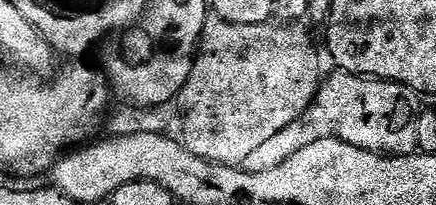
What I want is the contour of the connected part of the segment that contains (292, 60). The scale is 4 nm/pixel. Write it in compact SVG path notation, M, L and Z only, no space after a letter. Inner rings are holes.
M217 18L207 19L194 69L177 99L186 110L184 147L192 155L211 160L213 164L241 166L244 158L272 138L276 130L292 126L292 122L311 111L310 103L318 92L318 64L314 61L318 52L306 33L306 26L302 22L233 24Z

